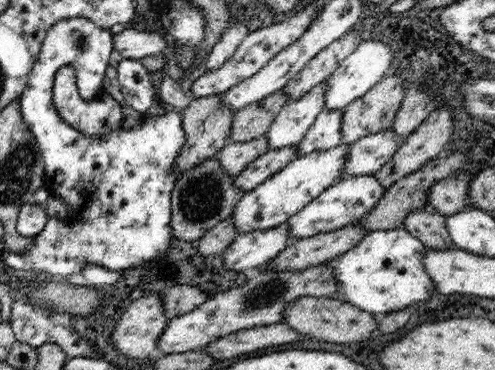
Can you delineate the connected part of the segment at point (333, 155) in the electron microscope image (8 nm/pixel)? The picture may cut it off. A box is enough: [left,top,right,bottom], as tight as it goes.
[231,143,348,236]

